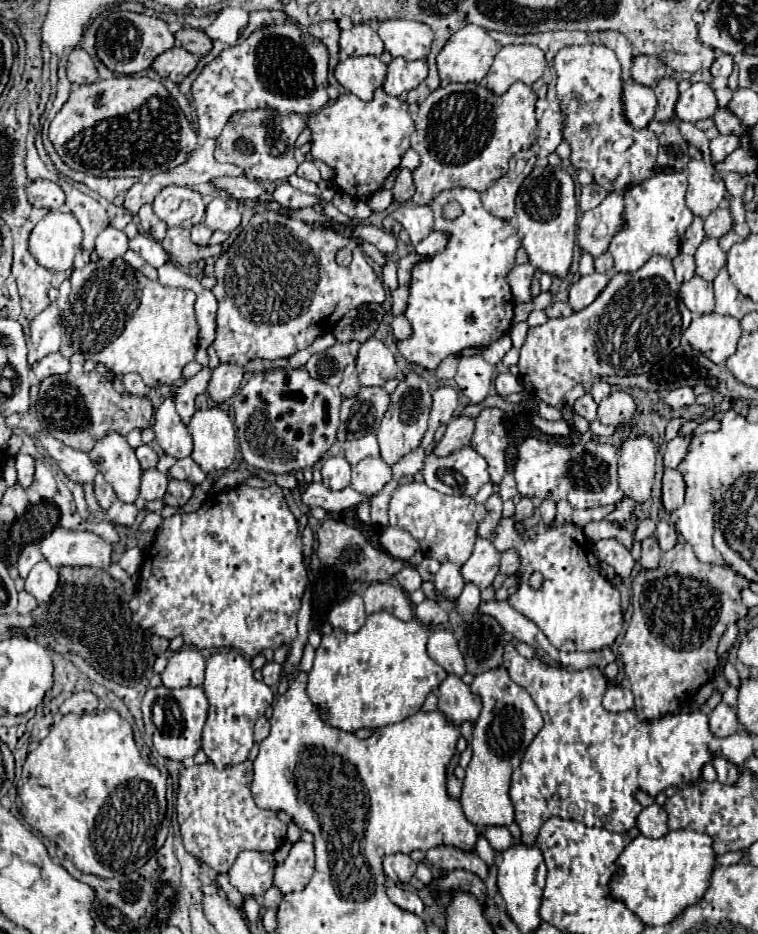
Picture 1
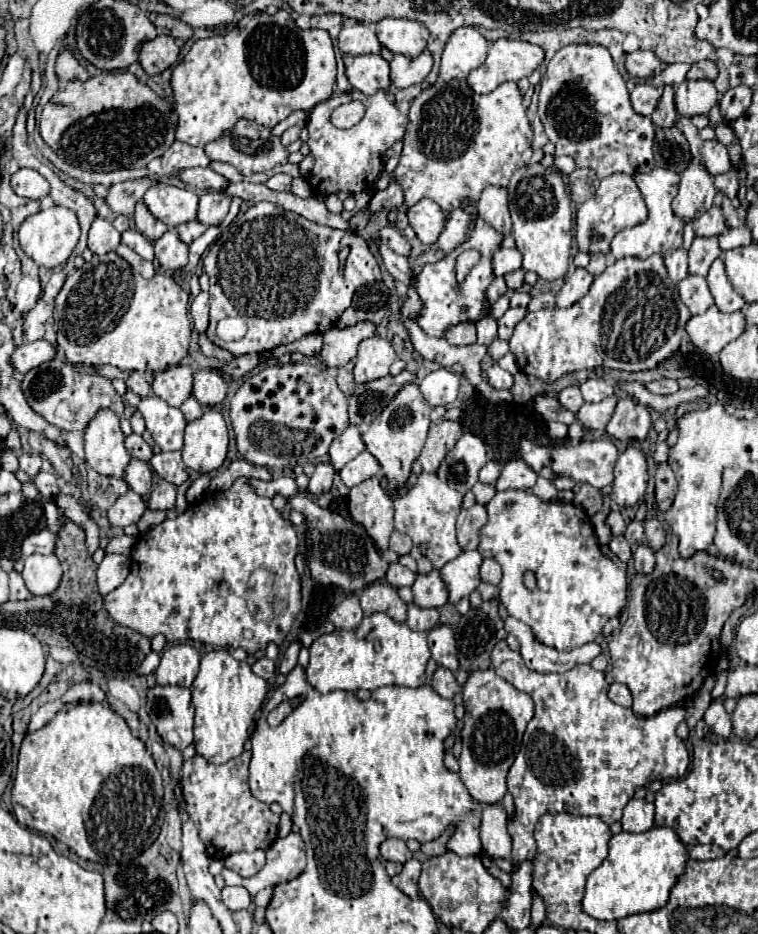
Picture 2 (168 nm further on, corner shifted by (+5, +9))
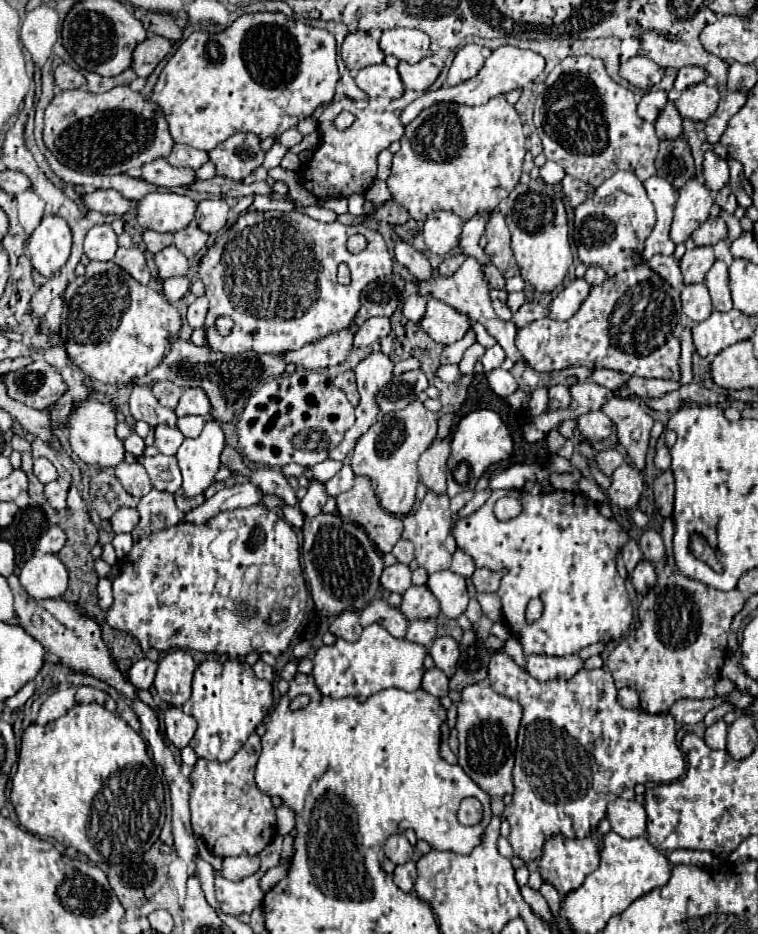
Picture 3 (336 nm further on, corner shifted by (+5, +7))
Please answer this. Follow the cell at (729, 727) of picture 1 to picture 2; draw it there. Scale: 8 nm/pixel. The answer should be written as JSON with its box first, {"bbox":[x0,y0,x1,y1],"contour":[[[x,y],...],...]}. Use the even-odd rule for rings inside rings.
{"bbox":[703,701,733,737],"contour":[[[711,701],[709,709],[705,711],[703,721],[719,737],[729,737],[733,731],[733,723],[731,723],[729,713],[723,707],[723,701]]]}

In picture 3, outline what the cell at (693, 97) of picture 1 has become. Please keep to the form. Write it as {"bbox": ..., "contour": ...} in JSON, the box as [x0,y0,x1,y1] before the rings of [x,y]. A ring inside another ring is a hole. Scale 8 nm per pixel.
{"bbox":[675,83,719,121],"contour":[[[699,83],[699,85],[687,87],[675,101],[675,107],[679,109],[681,117],[687,117],[691,121],[707,121],[715,113],[717,103],[719,103],[717,87]]]}

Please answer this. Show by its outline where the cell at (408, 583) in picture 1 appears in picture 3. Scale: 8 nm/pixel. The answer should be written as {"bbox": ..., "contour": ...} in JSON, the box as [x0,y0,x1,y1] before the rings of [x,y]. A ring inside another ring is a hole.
{"bbox":[381,563,411,593],"contour":[[[401,563],[385,567],[381,573],[381,585],[387,591],[405,593],[411,587],[411,569],[407,565],[401,565]]]}

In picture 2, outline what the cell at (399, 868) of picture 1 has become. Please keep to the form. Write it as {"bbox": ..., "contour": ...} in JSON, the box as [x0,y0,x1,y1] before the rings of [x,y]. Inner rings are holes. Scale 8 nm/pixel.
{"bbox":[381,839,413,863],"contour":[[[387,839],[387,841],[383,841],[381,843],[381,857],[385,859],[385,861],[395,861],[395,863],[407,863],[413,855],[411,855],[411,851],[407,849],[407,845],[405,845],[405,841],[401,841],[401,839]]]}

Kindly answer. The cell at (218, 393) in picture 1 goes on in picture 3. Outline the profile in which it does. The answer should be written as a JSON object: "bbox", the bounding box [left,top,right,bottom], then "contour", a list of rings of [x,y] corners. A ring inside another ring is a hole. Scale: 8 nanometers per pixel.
{"bbox":[175,387,211,417],"contour":[[[199,387],[185,389],[181,399],[179,399],[179,405],[175,407],[175,415],[177,417],[185,417],[185,415],[209,415],[209,411],[211,411],[209,399],[207,399],[205,391],[199,389]]]}

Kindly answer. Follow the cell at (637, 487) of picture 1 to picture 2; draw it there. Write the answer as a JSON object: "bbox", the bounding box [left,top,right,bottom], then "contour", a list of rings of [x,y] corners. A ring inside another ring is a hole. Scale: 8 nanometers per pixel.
{"bbox":[611,445,647,507],"contour":[[[629,445],[615,463],[615,481],[611,499],[621,507],[633,507],[647,489],[647,461],[645,453]]]}

